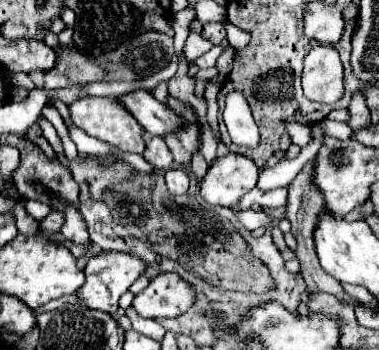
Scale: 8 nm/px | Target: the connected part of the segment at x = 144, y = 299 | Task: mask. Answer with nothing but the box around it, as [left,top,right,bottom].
[133,274,193,318]

